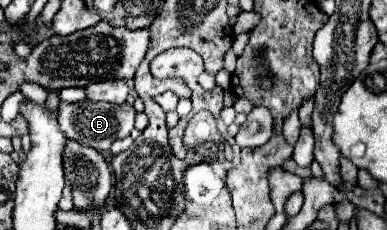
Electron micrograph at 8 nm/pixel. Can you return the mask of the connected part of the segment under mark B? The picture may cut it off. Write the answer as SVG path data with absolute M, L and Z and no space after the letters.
M92 100L84 102L74 102L74 104L60 104L60 114L58 114L58 124L66 132L70 140L76 140L84 146L90 146L98 152L110 150L112 142L118 140L120 136L128 136L134 128L134 116L136 110L128 104L112 106L112 104L96 104Z

